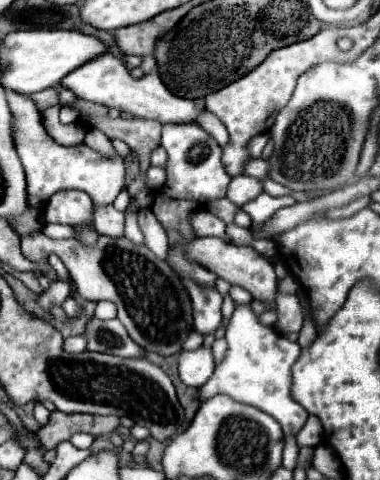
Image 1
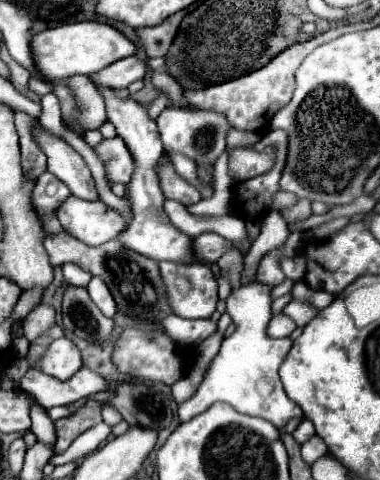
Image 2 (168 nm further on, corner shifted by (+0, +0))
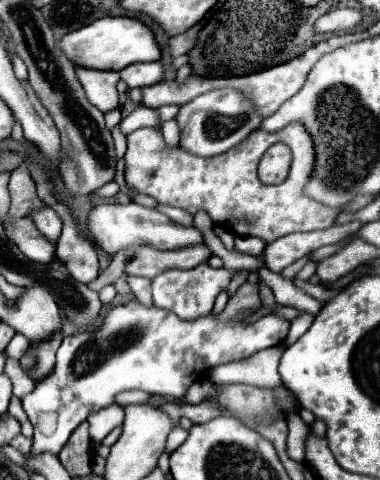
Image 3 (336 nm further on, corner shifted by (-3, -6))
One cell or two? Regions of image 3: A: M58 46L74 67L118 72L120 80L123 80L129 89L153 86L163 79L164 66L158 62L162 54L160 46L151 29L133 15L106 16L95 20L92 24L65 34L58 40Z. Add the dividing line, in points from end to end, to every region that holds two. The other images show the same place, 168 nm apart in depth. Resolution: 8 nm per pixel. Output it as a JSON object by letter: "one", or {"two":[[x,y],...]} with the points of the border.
{"A":{"two":[[157,61],[130,63],[118,73]]}}

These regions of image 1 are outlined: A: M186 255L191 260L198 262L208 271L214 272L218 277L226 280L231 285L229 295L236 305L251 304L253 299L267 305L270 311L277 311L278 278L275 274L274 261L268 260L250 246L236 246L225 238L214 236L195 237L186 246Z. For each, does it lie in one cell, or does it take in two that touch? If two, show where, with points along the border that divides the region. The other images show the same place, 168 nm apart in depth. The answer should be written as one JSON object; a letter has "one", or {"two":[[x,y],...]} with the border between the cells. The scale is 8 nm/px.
{"A":{"two":[[231,285],[240,285],[253,298]]}}

